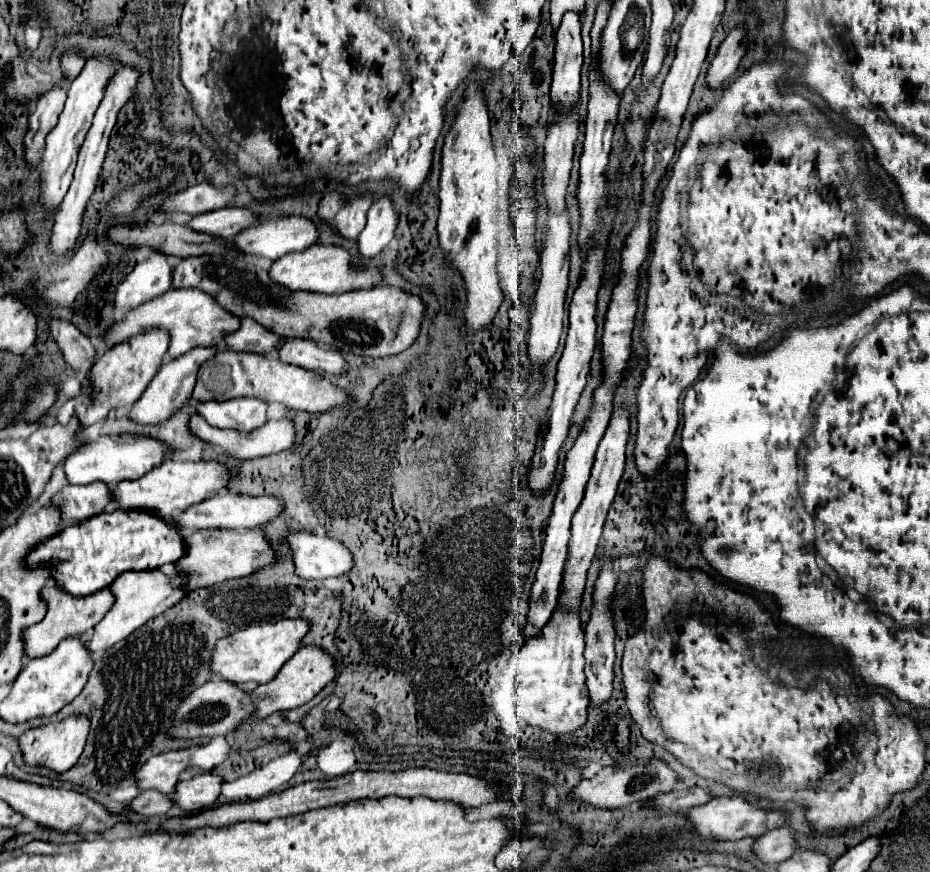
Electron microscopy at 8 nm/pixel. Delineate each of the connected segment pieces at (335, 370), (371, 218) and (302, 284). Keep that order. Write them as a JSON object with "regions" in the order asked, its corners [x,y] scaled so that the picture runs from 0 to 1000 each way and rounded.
{"regions":[[[[305,388],[305,394],[301,394],[301,408],[303,415],[318,417],[325,422],[344,422],[355,429],[370,429],[374,424],[370,411],[359,399],[342,397],[338,390],[327,388]]],[[[409,227],[396,241],[396,255],[385,273],[387,294],[394,298],[404,296],[415,280],[424,273],[424,264],[428,259],[428,245],[422,241],[419,227]]],[[[335,280],[333,284],[318,289],[318,291],[308,291],[292,300],[288,314],[292,321],[314,335],[329,333],[329,335],[344,335],[344,337],[368,337],[374,333],[383,330],[400,330],[409,326],[409,310],[398,307],[398,310],[383,310],[376,303],[376,291],[366,284],[366,282],[351,282],[351,280]]]]}

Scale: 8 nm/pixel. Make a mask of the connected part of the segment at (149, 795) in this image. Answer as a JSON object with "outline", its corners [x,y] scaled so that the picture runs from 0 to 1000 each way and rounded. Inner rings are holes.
{"outline":[[[157,906],[157,908],[151,908],[144,917],[140,917],[135,922],[135,929],[142,929],[155,938],[163,938],[163,936],[178,933],[185,924],[187,920],[183,913],[176,913],[168,906]]]}

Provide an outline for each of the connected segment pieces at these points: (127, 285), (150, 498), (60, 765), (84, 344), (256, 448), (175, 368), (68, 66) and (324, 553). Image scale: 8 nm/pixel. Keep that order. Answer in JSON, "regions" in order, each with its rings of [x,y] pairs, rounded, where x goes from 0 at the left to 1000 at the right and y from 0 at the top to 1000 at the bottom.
{"regions":[[[[163,289],[159,298],[144,305],[144,310],[127,326],[123,339],[123,356],[148,353],[159,344],[174,339],[185,330],[185,305],[178,294]]],[[[174,530],[163,537],[148,550],[131,550],[120,560],[120,576],[131,585],[155,585],[163,587],[170,594],[185,594],[198,587],[202,580],[213,578],[224,571],[226,564],[239,562],[245,557],[247,544],[237,530]]],[[[75,821],[69,828],[54,828],[49,833],[30,837],[28,842],[22,844],[22,862],[26,874],[30,878],[47,878],[62,888],[75,883],[84,874],[90,860],[90,853],[95,846],[95,833],[97,833],[95,821]]],[[[54,365],[52,378],[60,390],[62,399],[67,401],[69,413],[77,420],[77,424],[82,429],[95,429],[99,417],[103,415],[101,397],[97,394],[97,390],[77,369],[65,365]]],[[[206,475],[206,477],[202,479],[202,491],[204,491],[204,495],[206,495],[209,500],[213,500],[215,505],[219,505],[219,507],[224,507],[224,509],[230,509],[230,511],[237,511],[237,514],[241,514],[243,518],[247,518],[249,523],[260,525],[260,528],[265,528],[265,525],[277,525],[277,523],[288,523],[288,521],[297,521],[297,518],[301,518],[301,516],[314,514],[316,502],[318,502],[314,482],[308,479],[308,477],[297,479],[297,482],[288,482],[284,489],[280,489],[280,491],[275,491],[275,493],[271,493],[271,495],[265,498],[265,495],[252,495],[249,491],[245,491],[245,493],[230,491],[230,489],[226,489],[217,477]]],[[[232,397],[230,399],[209,399],[206,404],[202,404],[200,408],[194,408],[189,413],[181,413],[174,417],[174,422],[170,424],[170,429],[163,433],[163,438],[159,440],[159,445],[155,447],[155,452],[148,456],[148,461],[142,466],[142,470],[138,472],[138,479],[146,486],[155,486],[155,489],[166,489],[172,486],[176,482],[181,482],[183,477],[187,477],[194,468],[202,466],[206,459],[206,445],[211,440],[211,427],[213,420],[224,413],[226,408],[232,406]]],[[[71,60],[67,64],[67,78],[73,92],[80,92],[86,85],[86,78],[90,78],[90,67],[80,62],[80,60]]],[[[310,608],[308,628],[314,638],[318,661],[327,665],[348,665],[378,654],[374,628],[353,615]]]]}

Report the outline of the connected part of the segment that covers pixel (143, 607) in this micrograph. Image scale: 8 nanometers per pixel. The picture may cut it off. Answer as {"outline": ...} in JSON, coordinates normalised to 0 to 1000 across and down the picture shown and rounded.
{"outline":[[[153,654],[153,656],[133,656],[118,670],[118,679],[123,681],[123,693],[116,700],[116,704],[103,716],[99,727],[90,732],[90,741],[103,750],[110,745],[116,745],[120,739],[133,734],[144,722],[148,722],[153,716],[157,716],[161,709],[172,706],[172,702],[185,697],[189,690],[200,683],[198,677],[194,677],[196,663],[189,656],[174,656],[174,654]]]}

